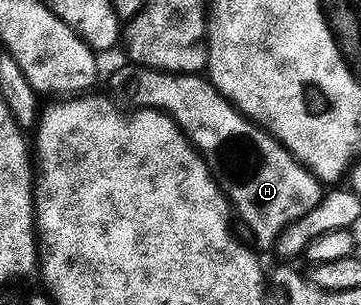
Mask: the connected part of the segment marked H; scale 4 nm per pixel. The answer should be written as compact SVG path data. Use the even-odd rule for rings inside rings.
M138 64L126 65L112 76L110 93L135 110L162 110L179 125L183 135L202 154L238 221L240 218L251 229L254 245L260 251L270 251L289 224L299 222L301 216L313 212L313 208L321 204L324 183L306 170L273 135L236 110L206 77L187 74L191 72L151 70Z

